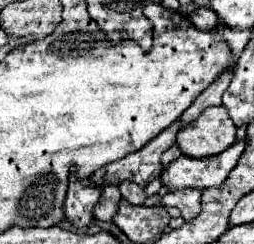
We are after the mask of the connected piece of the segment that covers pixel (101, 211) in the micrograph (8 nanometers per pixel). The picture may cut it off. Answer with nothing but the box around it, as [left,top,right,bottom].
[93,187,121,221]

